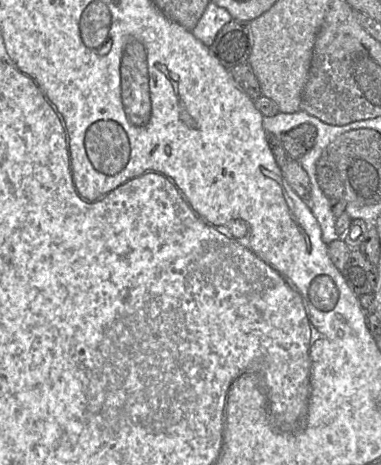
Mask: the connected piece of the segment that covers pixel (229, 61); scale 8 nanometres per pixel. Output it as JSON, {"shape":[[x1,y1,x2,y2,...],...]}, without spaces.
{"shape":[[232,19,217,33,209,47,219,63,227,70,249,63,252,50,251,21]]}

